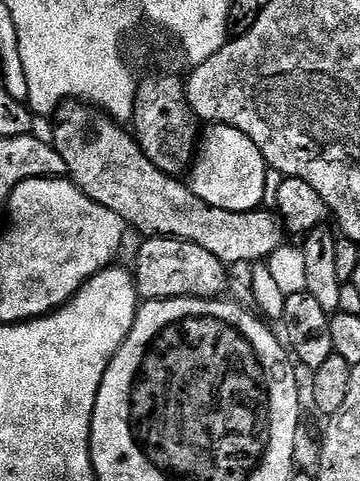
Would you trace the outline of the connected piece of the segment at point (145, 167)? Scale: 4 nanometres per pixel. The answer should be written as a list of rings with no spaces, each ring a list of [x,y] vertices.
[[[66,100],[52,117],[53,149],[67,162],[68,179],[87,198],[99,206],[107,206],[130,229],[142,237],[170,236],[195,242],[203,250],[211,250],[226,266],[252,266],[268,261],[283,247],[283,225],[269,210],[236,212],[208,205],[193,193],[184,179],[168,176],[139,146],[136,135],[101,109],[79,100]]]

